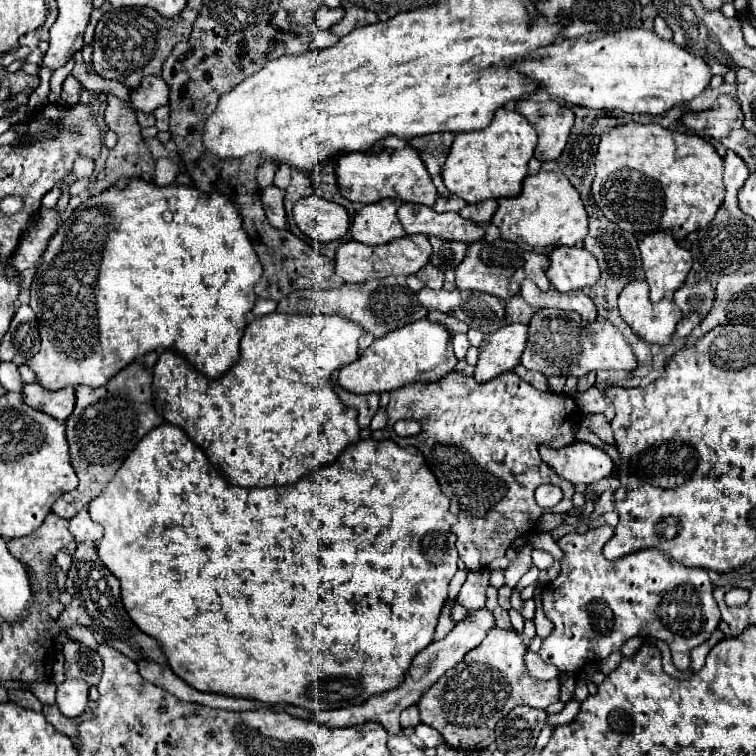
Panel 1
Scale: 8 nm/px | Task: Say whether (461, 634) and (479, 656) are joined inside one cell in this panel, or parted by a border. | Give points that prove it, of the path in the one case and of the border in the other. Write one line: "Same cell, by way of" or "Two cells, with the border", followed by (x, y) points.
Two cells, with the border (417, 705), (419, 698), (442, 675), (456, 667), (464, 659), (466, 653), (477, 647), (486, 638), (490, 629), (496, 626)

